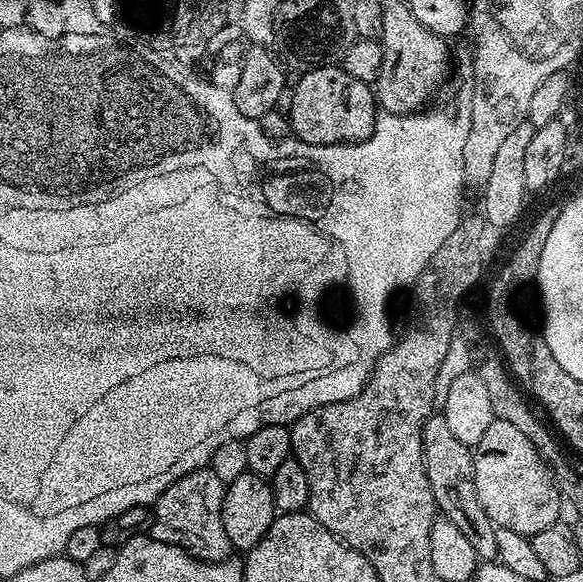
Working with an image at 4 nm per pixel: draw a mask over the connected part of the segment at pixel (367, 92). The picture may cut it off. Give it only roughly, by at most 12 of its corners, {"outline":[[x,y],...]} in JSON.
{"outline":[[339,64],[290,91],[290,133],[328,146],[373,132],[375,91]]}

